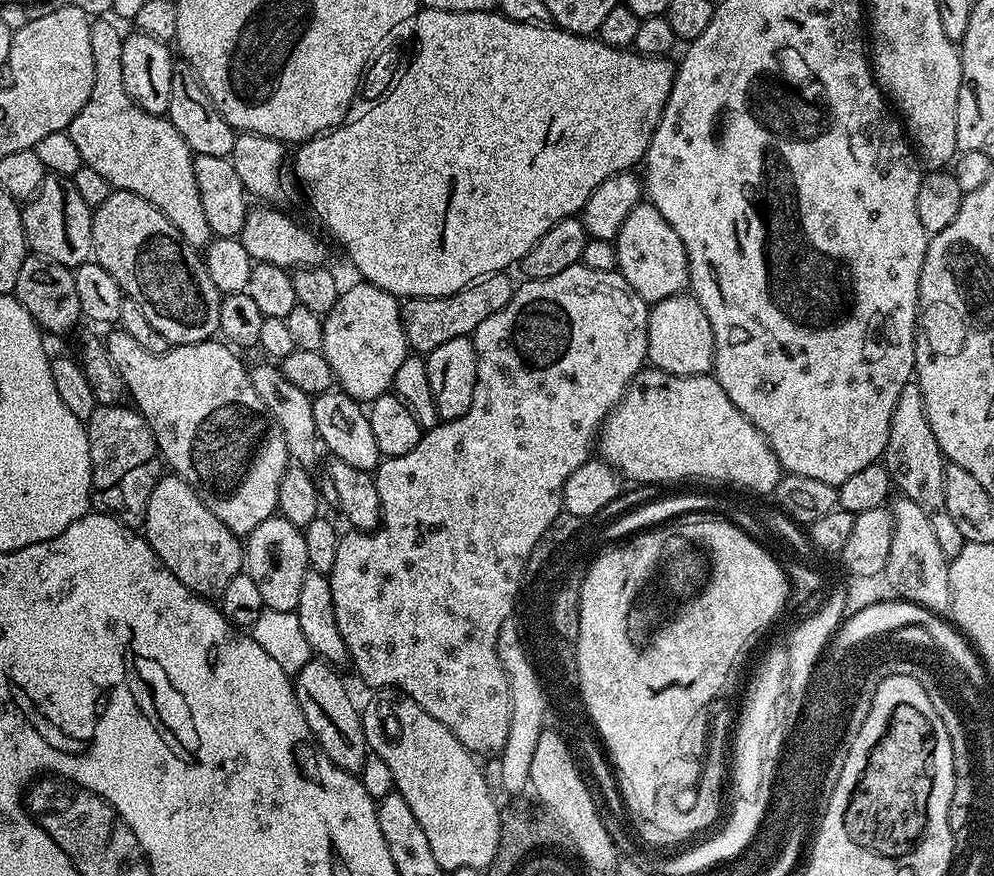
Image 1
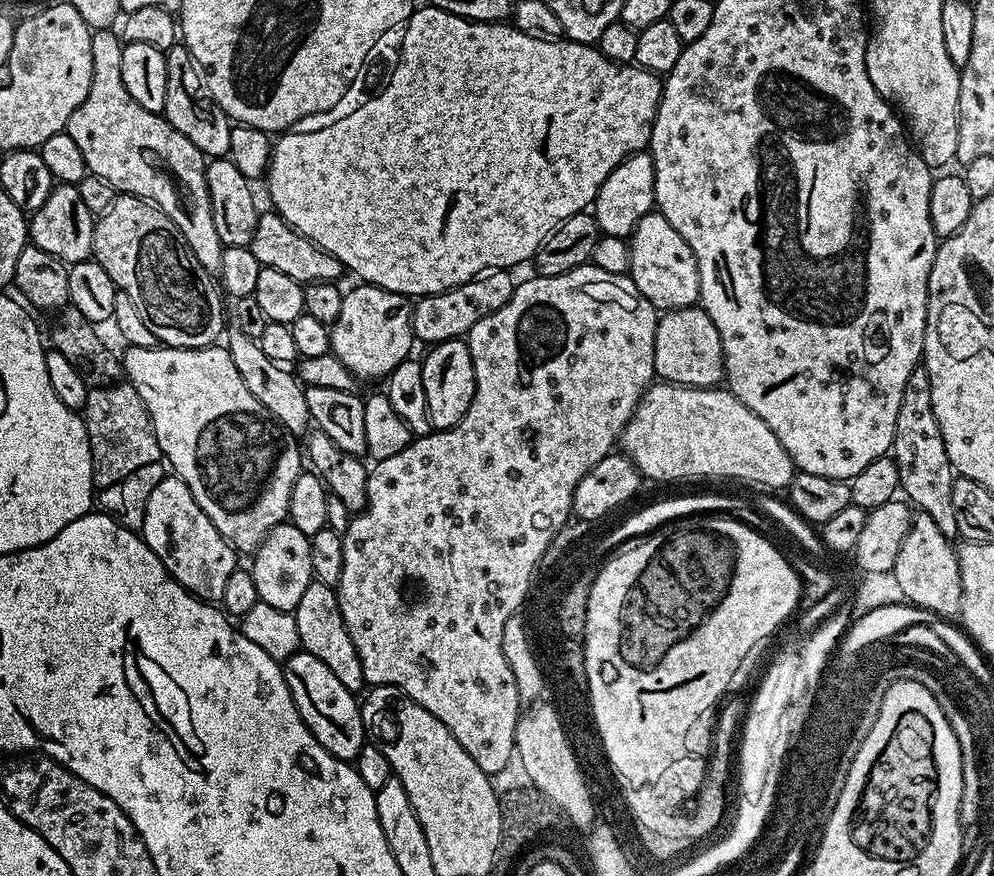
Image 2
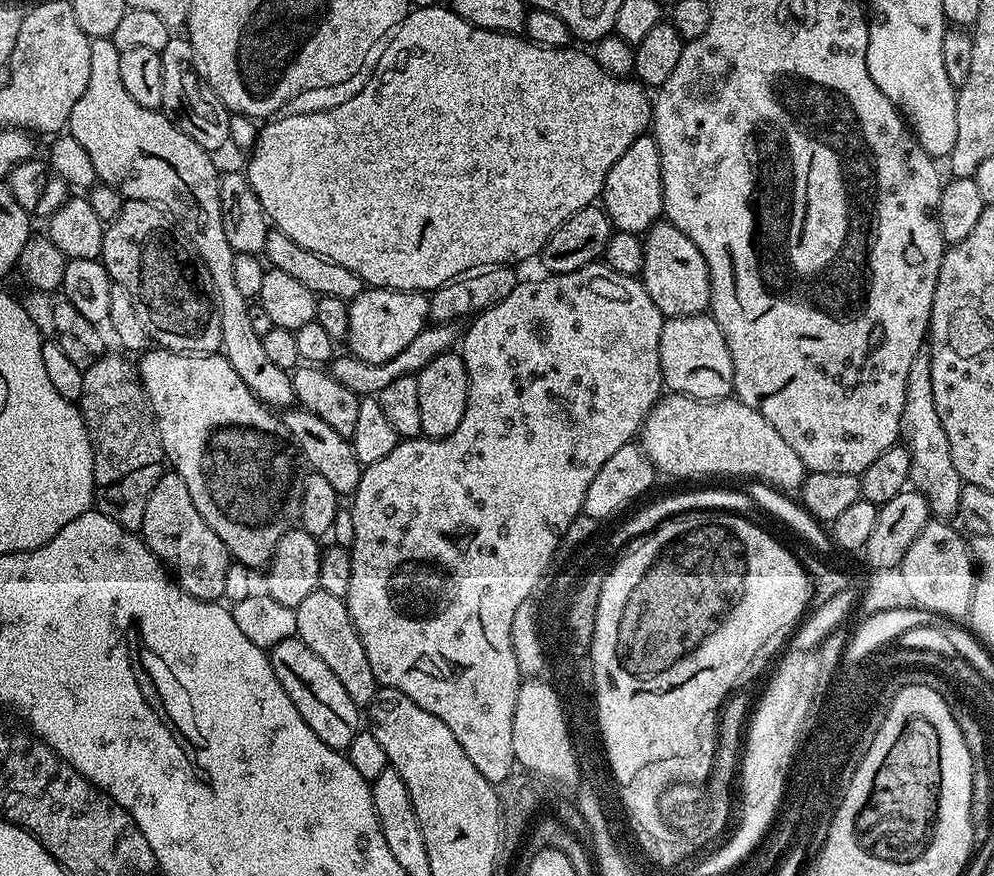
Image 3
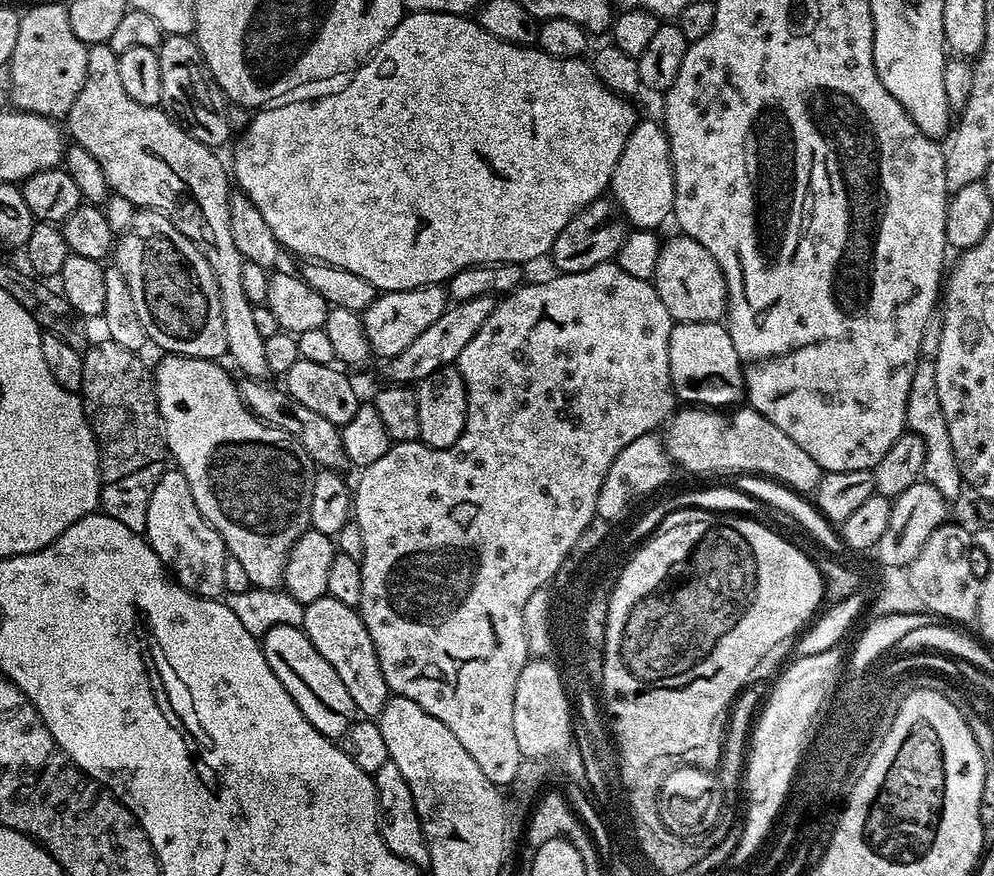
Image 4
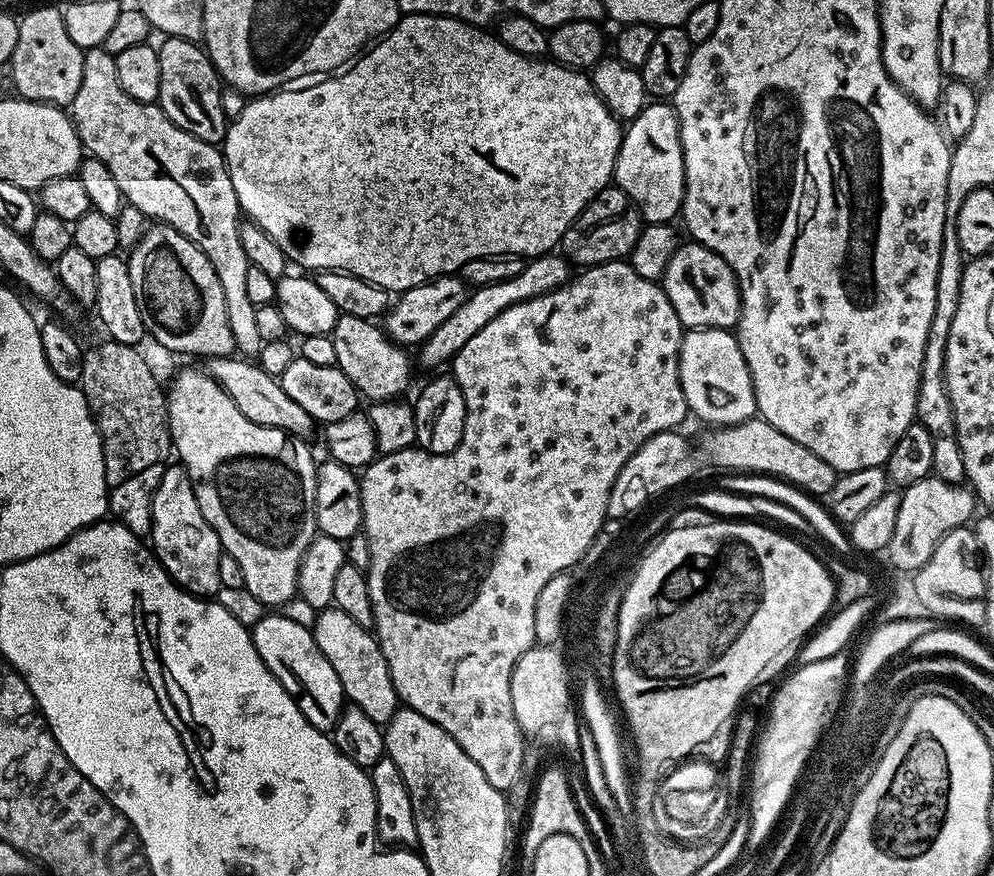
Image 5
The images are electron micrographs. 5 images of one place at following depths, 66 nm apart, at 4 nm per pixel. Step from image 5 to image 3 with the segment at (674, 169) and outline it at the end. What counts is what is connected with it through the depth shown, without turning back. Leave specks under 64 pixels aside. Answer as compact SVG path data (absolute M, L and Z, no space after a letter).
M639 136L630 150L626 150L626 154L622 154L622 158L610 166L610 174L606 174L602 193L602 207L617 232L647 233L664 216L662 158L658 154L655 136Z

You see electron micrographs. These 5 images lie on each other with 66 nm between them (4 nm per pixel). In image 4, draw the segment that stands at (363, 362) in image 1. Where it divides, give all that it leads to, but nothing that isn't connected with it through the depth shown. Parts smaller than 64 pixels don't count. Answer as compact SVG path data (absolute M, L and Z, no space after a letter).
M428 284L424 288L402 290L401 292L381 292L362 314L364 333L368 345L378 357L391 358L401 354L414 338L428 326L433 325L450 304L450 297L441 285Z

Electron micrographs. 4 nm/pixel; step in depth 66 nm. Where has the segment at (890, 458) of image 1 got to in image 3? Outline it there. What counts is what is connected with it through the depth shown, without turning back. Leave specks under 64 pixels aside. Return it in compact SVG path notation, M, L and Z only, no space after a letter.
M931 347L918 350L914 362L910 362L910 374L906 374L906 402L902 406L900 440L908 450L910 458L911 487L928 500L933 517L945 522L951 521L960 511L960 499L965 483L950 458L950 438L942 430L942 418L938 418L938 406L934 406L934 382L930 378Z

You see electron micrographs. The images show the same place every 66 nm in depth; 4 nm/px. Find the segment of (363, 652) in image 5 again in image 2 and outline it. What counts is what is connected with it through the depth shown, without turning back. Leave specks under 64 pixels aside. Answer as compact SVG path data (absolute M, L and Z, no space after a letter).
M313 580L302 593L294 615L300 635L300 648L323 662L337 676L338 682L346 686L346 690L353 694L359 693L359 688L363 689L366 684L362 662L358 658L358 650L354 650L354 642L350 642L350 634L346 634L346 622L342 622L342 610L338 610L336 589Z

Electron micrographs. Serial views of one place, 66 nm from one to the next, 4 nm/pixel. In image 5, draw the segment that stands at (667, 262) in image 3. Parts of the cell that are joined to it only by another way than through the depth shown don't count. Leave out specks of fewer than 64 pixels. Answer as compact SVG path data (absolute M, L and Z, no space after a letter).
M695 242L687 243L677 247L662 277L662 287L666 298L670 298L670 306L674 306L674 314L678 314L685 329L735 329L740 320L740 287L734 270L714 250Z

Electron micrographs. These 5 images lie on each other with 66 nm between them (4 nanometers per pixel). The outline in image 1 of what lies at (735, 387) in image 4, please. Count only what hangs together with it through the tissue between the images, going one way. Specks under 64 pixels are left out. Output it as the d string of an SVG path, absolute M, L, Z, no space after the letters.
M671 296L649 307L647 363L675 376L707 376L713 371L716 363L714 330L695 296Z

